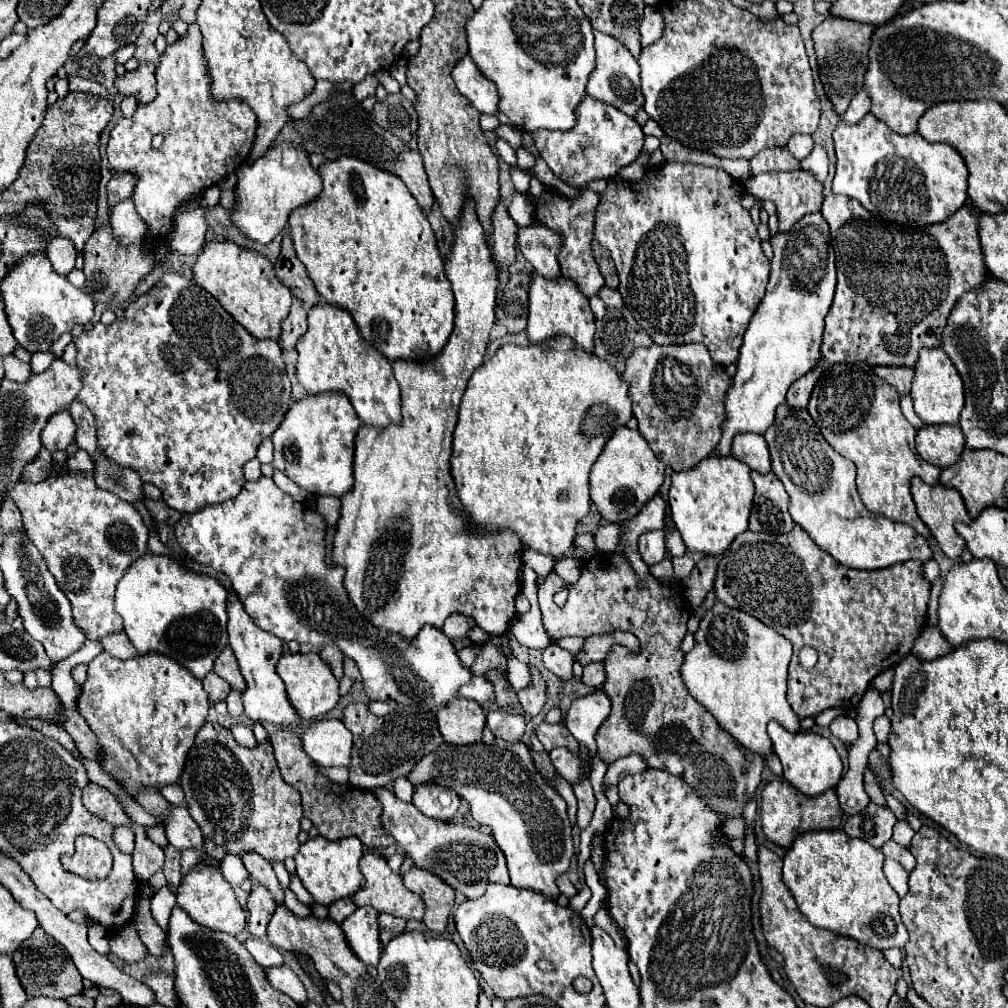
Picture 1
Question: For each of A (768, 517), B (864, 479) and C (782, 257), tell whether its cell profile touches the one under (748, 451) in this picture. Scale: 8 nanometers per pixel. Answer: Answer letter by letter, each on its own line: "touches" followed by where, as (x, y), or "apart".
A: touches (760, 472)
B: apart
C: touches (741, 433)

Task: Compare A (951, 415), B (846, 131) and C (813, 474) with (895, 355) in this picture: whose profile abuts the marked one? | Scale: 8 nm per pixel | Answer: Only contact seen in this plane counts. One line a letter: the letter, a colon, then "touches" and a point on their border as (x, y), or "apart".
A: touches (922, 348)
B: touches (896, 222)
C: apart

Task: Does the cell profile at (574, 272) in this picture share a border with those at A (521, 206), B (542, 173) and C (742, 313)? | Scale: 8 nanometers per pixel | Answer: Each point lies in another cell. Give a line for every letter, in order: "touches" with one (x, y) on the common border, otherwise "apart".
A: touches (534, 211)
B: touches (563, 195)
C: touches (593, 216)

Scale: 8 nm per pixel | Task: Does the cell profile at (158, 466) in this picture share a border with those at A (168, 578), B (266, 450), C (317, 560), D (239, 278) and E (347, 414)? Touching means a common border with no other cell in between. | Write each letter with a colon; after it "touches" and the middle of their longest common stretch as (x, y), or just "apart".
A: apart
B: touches (260, 444)
C: touches (216, 503)
D: touches (230, 314)
E: touches (282, 419)

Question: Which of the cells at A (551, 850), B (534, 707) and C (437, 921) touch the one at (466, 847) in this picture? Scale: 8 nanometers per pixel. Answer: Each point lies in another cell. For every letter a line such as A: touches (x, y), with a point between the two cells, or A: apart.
A: touches (503, 854)
B: apart
C: touches (436, 875)

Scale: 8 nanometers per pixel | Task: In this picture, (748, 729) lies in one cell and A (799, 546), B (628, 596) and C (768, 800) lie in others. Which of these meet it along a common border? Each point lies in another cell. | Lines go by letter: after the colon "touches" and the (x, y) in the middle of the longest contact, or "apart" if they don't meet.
A: touches (780, 635)
B: touches (713, 715)
C: apart

